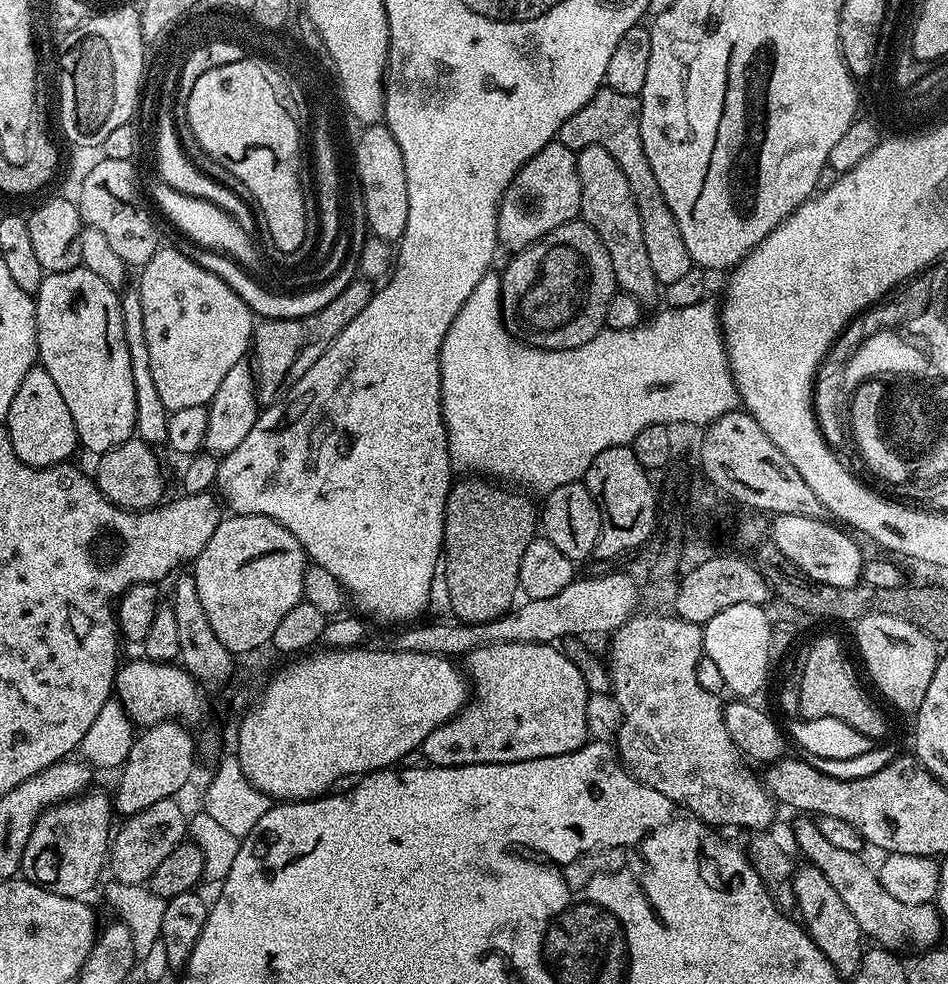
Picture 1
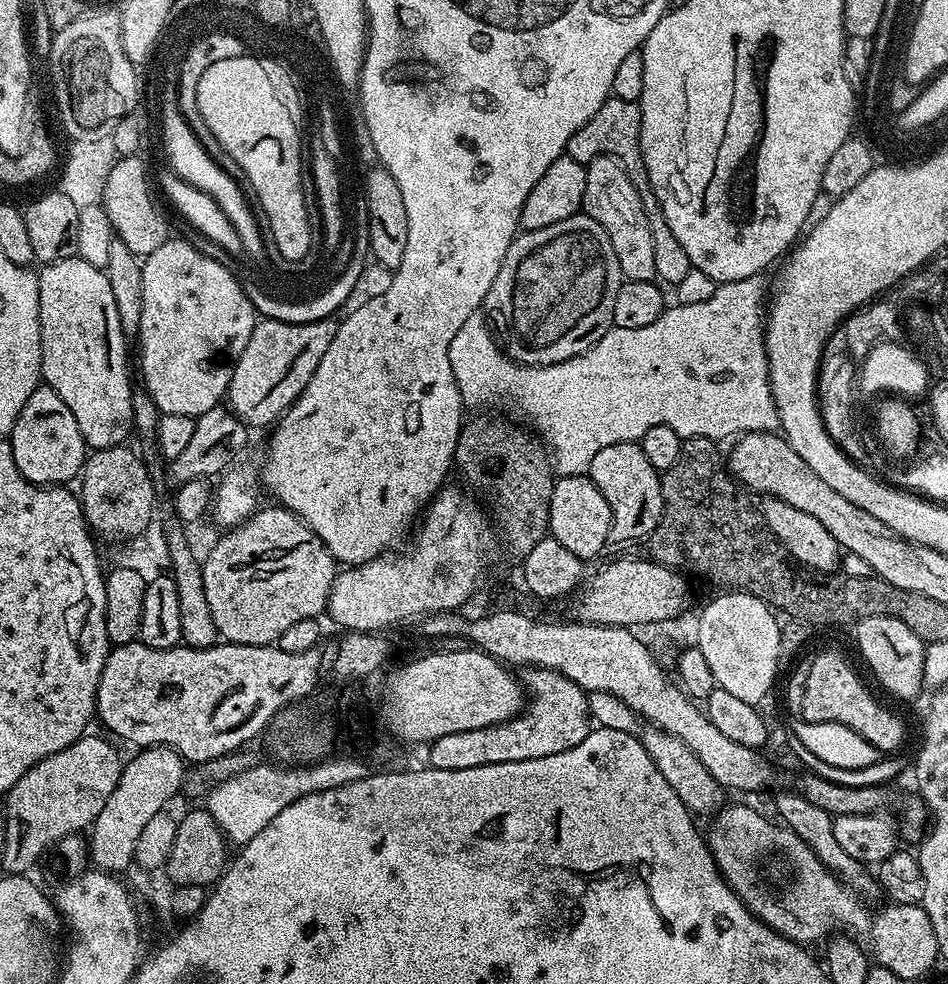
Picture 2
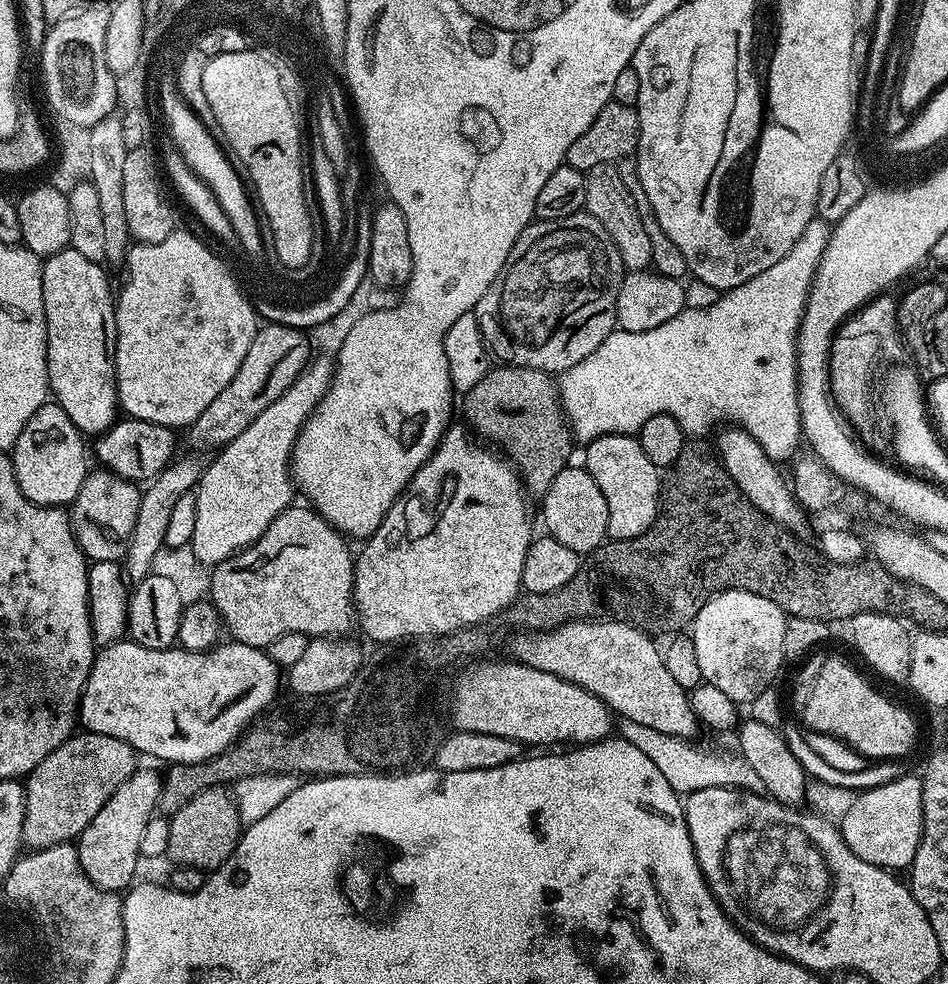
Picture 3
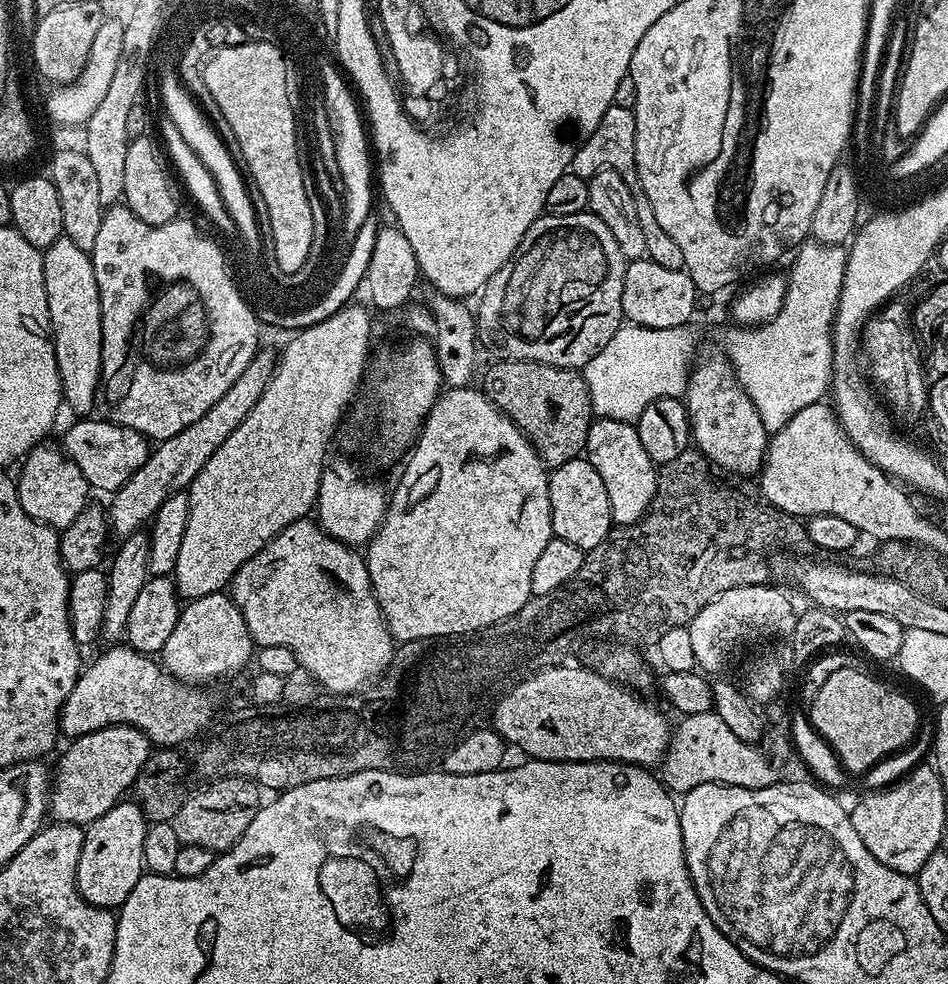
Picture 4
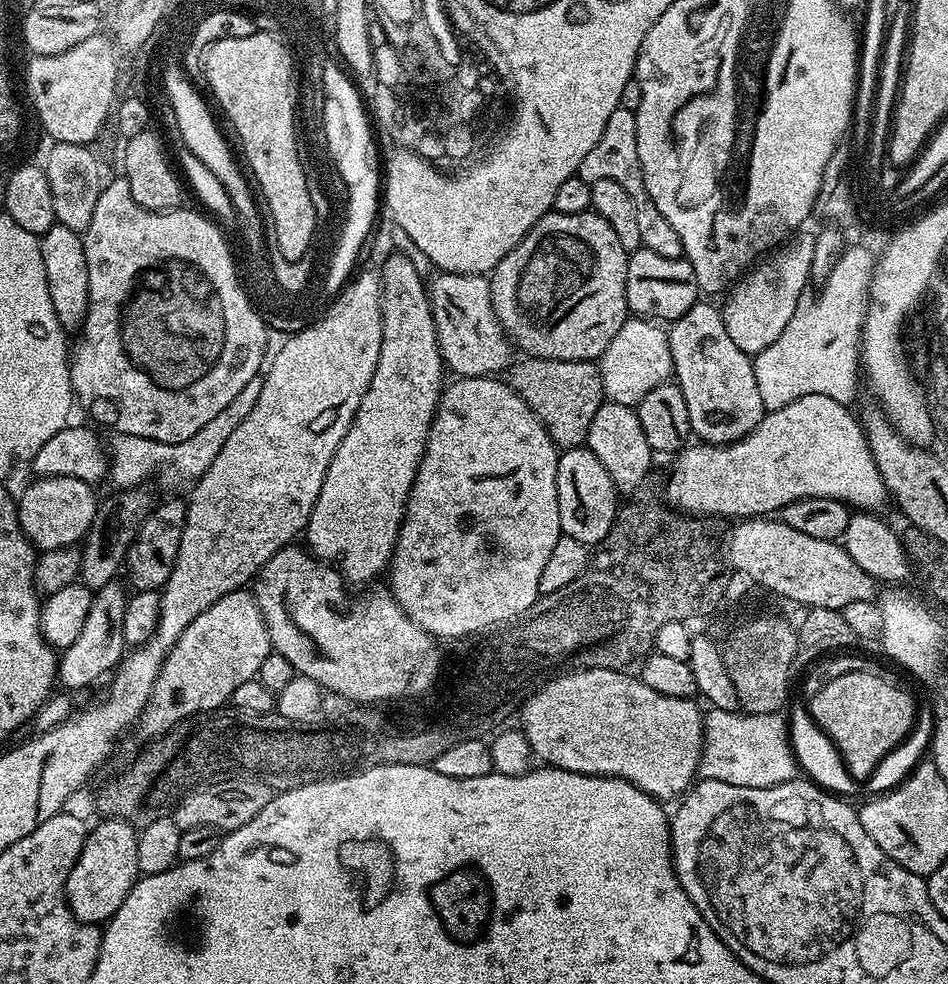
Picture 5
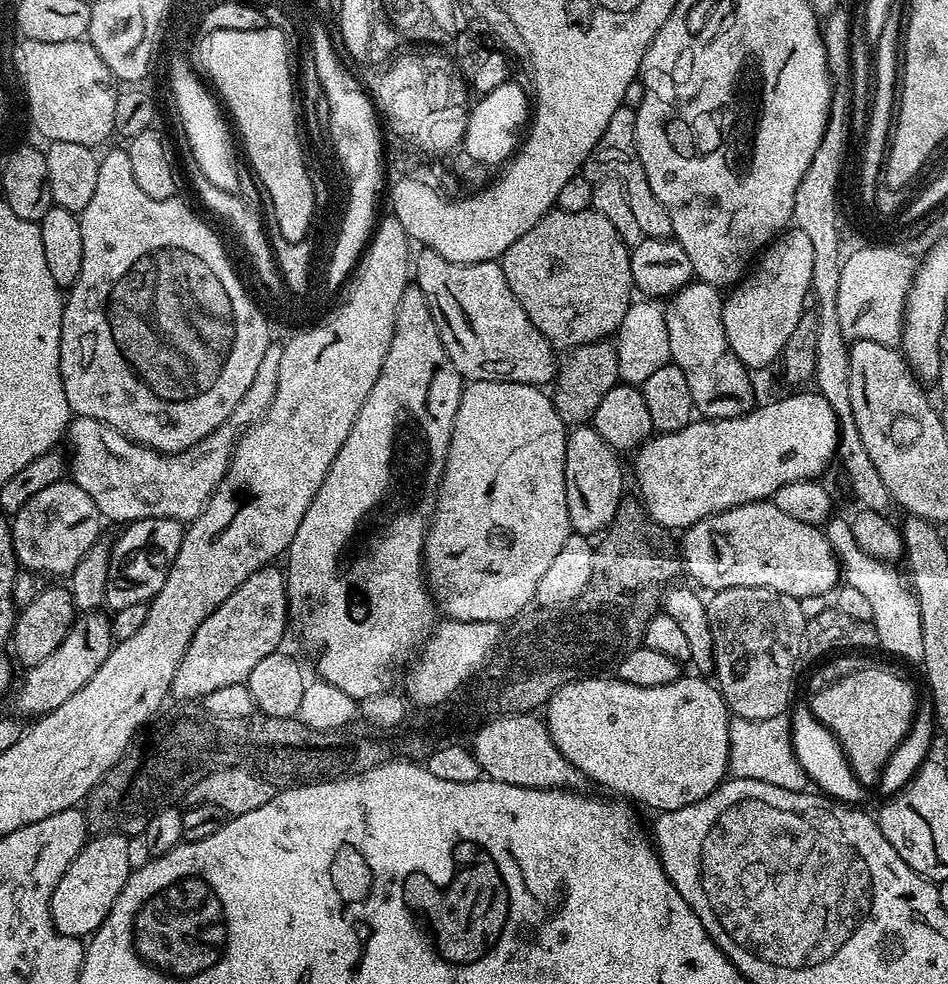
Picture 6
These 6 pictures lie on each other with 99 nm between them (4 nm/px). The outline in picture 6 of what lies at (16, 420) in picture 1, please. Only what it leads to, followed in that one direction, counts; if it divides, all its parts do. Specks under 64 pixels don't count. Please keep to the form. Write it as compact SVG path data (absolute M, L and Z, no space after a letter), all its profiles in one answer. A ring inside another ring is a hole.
M68 478L34 494L34 498L30 498L21 506L18 514L11 517L10 523L17 565L21 569L38 572L45 578L71 576L74 566L82 562L86 550L90 550L90 546L94 546L102 536L102 517L98 506L94 506L86 490Z

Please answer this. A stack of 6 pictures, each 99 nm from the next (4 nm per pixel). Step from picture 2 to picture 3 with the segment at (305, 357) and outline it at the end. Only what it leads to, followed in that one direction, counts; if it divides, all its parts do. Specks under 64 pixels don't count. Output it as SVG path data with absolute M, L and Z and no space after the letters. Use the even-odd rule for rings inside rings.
M265 323L257 331L254 342L250 342L250 350L246 350L246 358L242 358L238 374L234 374L226 390L222 390L222 394L218 394L218 398L214 398L214 402L210 402L210 406L206 406L206 410L202 410L202 414L198 414L198 418L187 429L189 446L211 450L223 448L238 438L238 434L242 434L242 430L246 430L246 426L250 426L250 422L258 418L258 414L262 414L270 402L282 398L284 391L308 367L313 355L304 336L307 335L301 329L289 328L287 324Z

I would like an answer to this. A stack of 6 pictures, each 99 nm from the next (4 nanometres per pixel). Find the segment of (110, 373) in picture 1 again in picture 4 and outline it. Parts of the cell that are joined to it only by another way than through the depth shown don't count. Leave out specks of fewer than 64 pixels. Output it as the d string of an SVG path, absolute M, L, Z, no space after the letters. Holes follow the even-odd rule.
M65 235L60 236L58 242L43 249L43 254L46 302L52 319L52 341L56 343L58 374L64 391L62 400L67 407L69 404L74 411L80 412L76 414L88 414L98 404L102 366L102 310L98 298L98 282L94 282L92 258L89 253L78 250L78 246L74 246L74 242L70 242L70 238Z

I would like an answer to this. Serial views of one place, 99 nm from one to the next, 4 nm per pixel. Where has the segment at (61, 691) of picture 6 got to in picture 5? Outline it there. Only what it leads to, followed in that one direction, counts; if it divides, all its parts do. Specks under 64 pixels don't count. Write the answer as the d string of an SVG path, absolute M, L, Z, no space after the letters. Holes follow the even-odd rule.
M119 579L106 582L106 586L95 589L90 602L90 614L70 647L63 649L58 660L58 680L68 688L84 688L95 680L109 675L126 655L126 645L122 638L122 617L126 614L129 589Z

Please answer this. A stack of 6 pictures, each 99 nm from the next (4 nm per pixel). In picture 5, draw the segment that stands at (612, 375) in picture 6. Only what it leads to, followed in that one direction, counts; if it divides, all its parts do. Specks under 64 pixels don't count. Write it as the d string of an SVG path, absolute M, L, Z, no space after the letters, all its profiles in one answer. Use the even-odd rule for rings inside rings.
M537 356L520 359L507 369L506 383L523 398L530 410L534 410L557 449L581 447L588 439L590 422L594 419L594 414L598 414L598 406L606 400L599 367L591 360L547 360Z

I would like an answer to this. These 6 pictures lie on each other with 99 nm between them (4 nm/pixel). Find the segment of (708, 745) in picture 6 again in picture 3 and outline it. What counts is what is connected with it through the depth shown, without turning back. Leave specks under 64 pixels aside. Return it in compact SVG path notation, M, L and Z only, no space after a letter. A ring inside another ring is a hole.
M519 662L507 663L484 664L480 672L461 678L452 704L452 720L459 731L490 734L521 746L583 746L613 735L614 713L593 692L544 670L534 670Z

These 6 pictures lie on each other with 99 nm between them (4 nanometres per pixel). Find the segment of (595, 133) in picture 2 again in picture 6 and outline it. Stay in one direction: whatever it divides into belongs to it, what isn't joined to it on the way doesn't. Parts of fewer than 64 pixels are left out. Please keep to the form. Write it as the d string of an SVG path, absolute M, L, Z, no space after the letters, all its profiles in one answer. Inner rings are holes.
M621 106L614 110L610 117L606 130L602 130L602 138L594 146L594 150L586 158L582 169L583 176L590 181L605 180L606 178L618 178L622 186L626 186L626 198L630 198L630 206L634 213L635 220L638 221L638 227L642 229L644 237L650 240L667 240L672 236L672 223L670 222L670 213L666 211L666 206L654 198L654 190L650 190L650 182L646 178L646 170L640 161L640 155L636 149L636 109Z

